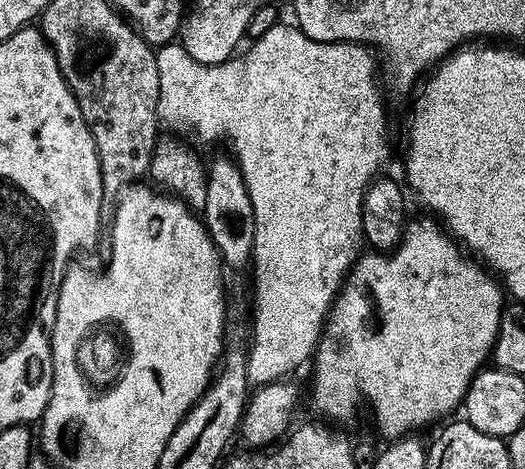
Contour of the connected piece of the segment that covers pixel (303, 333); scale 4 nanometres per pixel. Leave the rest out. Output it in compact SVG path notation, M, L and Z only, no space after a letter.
M277 22L270 30L266 30L266 34L255 37L251 41L252 49L249 50L245 56L237 55L235 58L226 61L225 64L203 64L202 62L194 62L194 58L190 58L190 54L186 54L183 43L171 42L161 44L155 49L156 61L158 62L158 86L160 87L160 101L158 102L158 120L161 125L164 124L165 129L171 130L176 134L188 134L184 132L193 132L198 139L204 144L212 144L215 140L229 140L232 143L230 149L231 155L234 157L236 165L240 167L240 172L244 176L246 182L246 190L250 194L250 202L254 202L254 246L252 247L252 262L250 265L250 273L252 272L252 348L247 349L248 354L248 382L253 389L261 388L267 384L273 384L279 380L291 377L291 372L296 372L300 367L307 365L311 361L316 344L320 340L320 335L324 332L324 324L328 320L328 312L332 309L332 303L336 301L336 293L340 291L341 284L344 283L345 276L348 271L352 269L352 265L356 263L358 257L361 255L362 249L360 246L365 243L364 232L362 226L362 212L363 212L363 198L364 192L372 181L381 175L380 167L388 160L388 116L384 113L384 100L380 97L380 88L376 85L376 68L378 72L378 60L376 60L371 51L363 44L350 44L347 42L337 42L335 44L323 44L314 38L310 38L307 32L301 30L299 27L291 28L285 22Z

